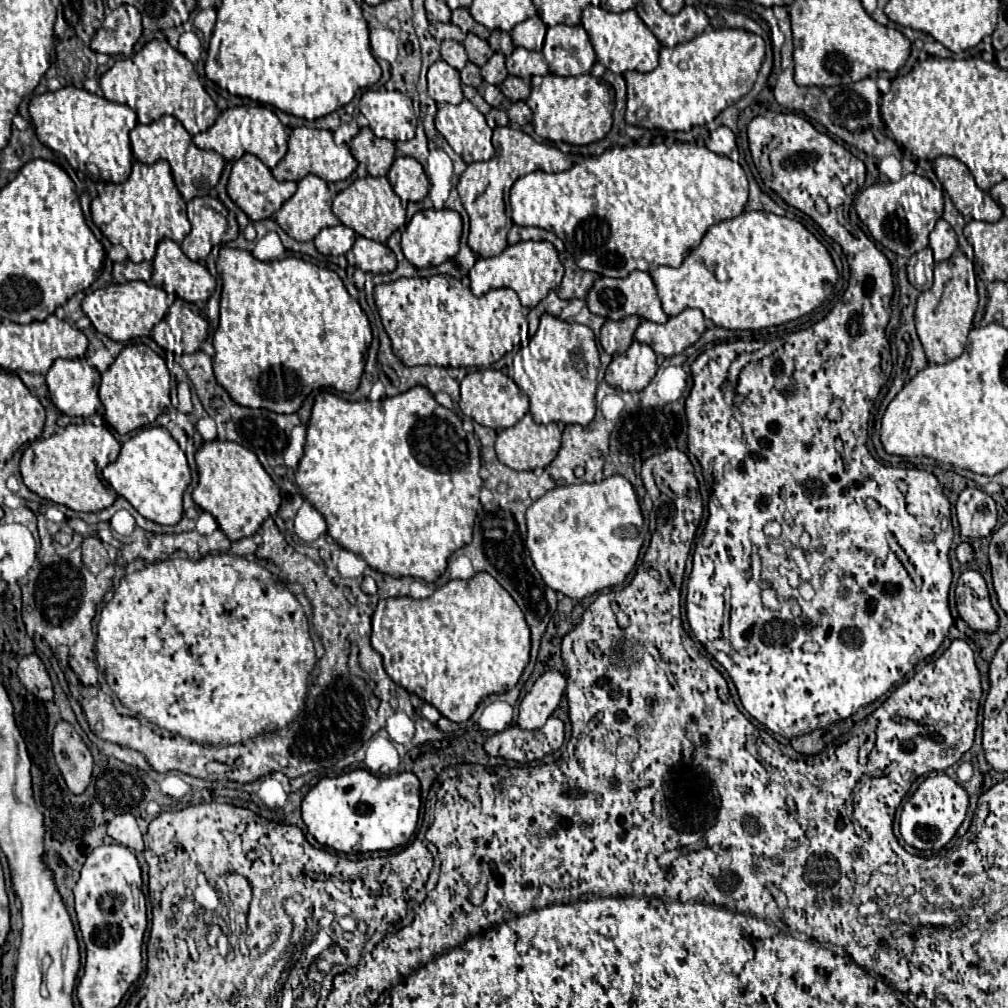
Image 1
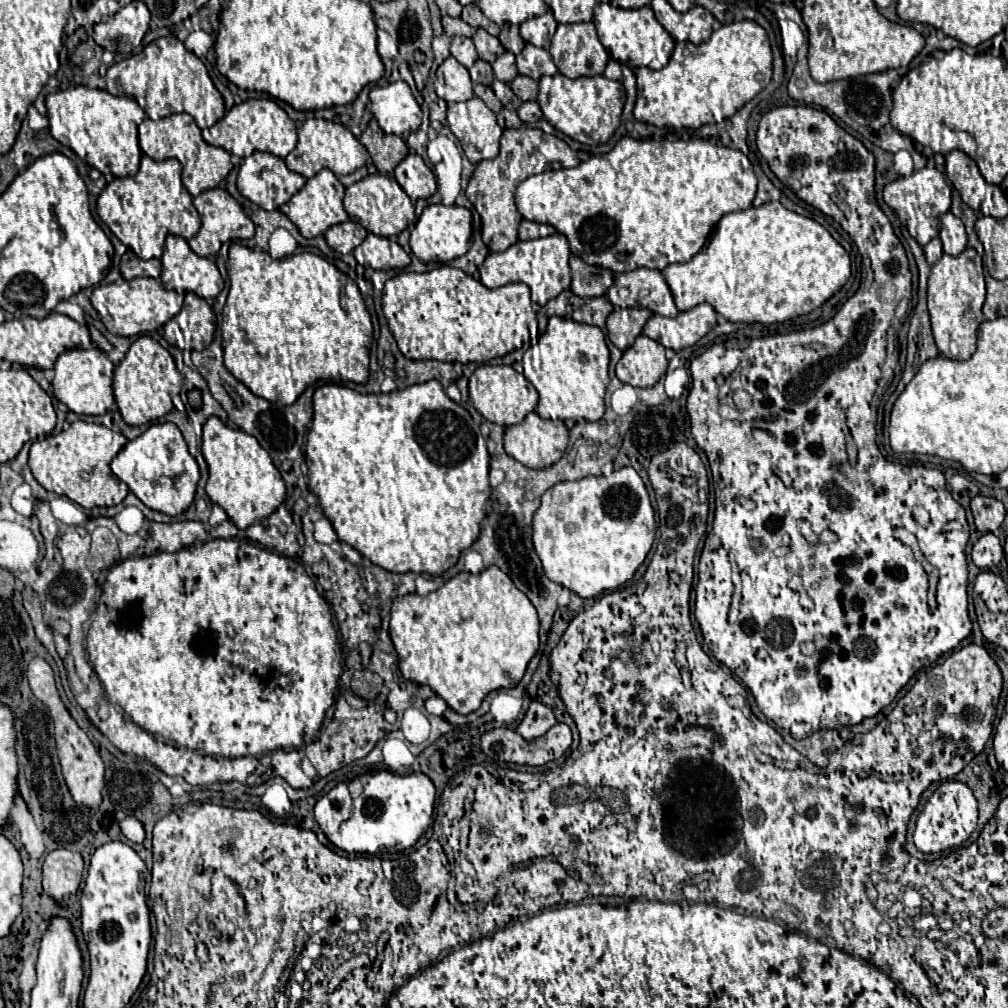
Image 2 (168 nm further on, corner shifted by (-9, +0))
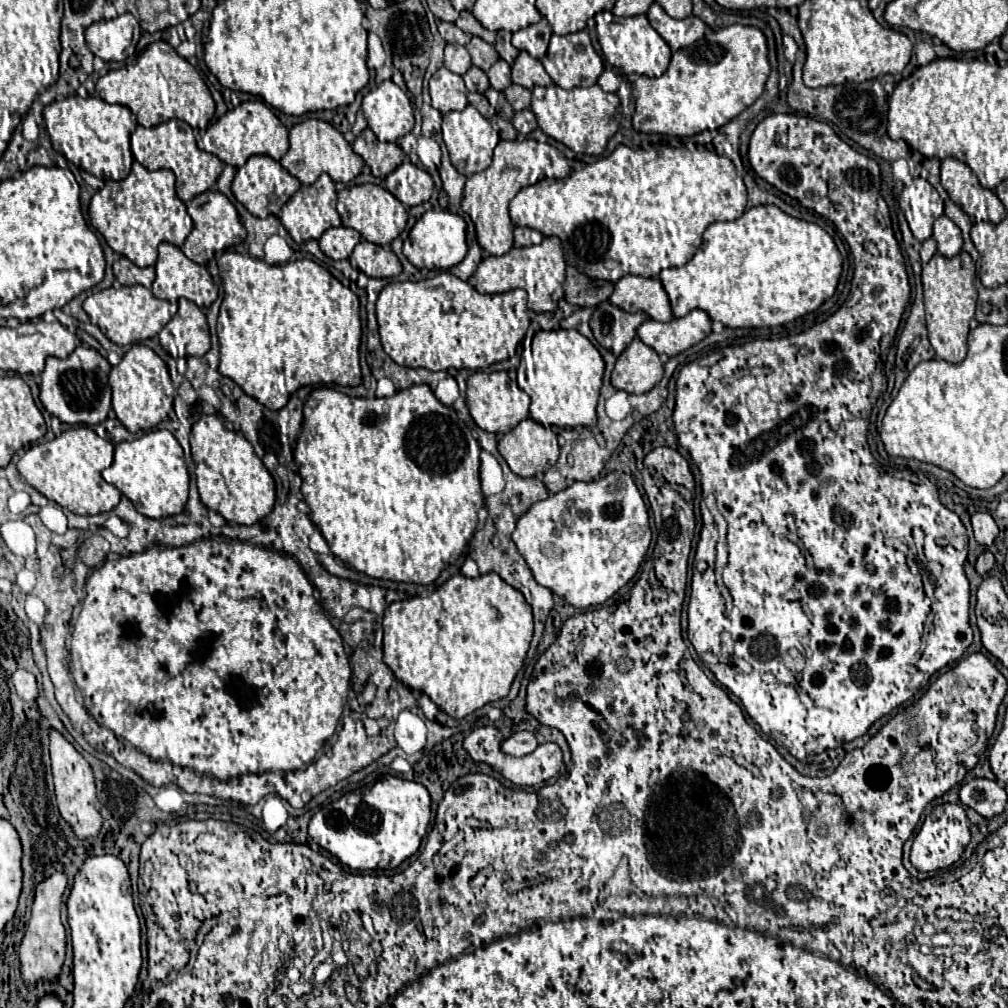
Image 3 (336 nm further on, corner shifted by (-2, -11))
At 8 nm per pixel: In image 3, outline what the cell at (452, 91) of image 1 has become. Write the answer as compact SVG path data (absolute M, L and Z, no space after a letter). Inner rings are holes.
M445 66L439 68L429 82L431 88L431 104L441 114L463 110L467 106L467 88L463 84L463 78L459 74L453 74Z

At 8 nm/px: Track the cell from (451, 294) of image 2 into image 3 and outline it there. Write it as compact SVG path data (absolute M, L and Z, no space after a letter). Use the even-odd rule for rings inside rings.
M439 272L433 278L419 282L391 282L377 298L377 322L383 350L399 364L409 368L447 370L447 368L469 368L485 370L495 362L507 360L515 354L519 342L529 328L527 296L525 290L509 290L505 294L479 294L469 282L459 280L449 272Z

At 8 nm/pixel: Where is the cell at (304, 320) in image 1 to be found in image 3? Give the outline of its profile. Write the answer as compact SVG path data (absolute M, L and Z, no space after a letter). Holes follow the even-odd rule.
M225 252L219 258L219 270L225 288L217 320L217 336L221 346L219 372L239 384L245 394L253 396L269 410L281 410L289 396L301 386L361 384L359 298L333 274L329 274L329 270L307 258L269 266L265 260L239 252Z

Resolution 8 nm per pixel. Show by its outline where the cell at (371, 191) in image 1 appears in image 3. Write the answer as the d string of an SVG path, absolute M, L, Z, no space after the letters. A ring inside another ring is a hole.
M359 184L337 192L337 212L343 226L357 230L365 240L387 248L407 226L407 208L385 188L377 184Z

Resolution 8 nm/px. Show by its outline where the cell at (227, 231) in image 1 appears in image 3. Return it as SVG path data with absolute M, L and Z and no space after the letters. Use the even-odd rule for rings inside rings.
M207 190L203 194L197 194L187 204L187 212L193 218L193 232L187 236L187 240L185 240L181 249L189 260L193 260L198 264L212 259L215 252L225 252L231 246L241 244L241 240L245 240L245 236L247 236L245 226L241 224L235 206L219 190Z

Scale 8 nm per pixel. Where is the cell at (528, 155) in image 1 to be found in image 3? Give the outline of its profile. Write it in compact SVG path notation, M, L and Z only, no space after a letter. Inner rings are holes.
M527 138L523 142L501 140L495 146L495 156L491 166L483 172L469 176L463 190L461 208L471 216L475 224L479 246L491 256L507 254L513 248L513 230L515 230L515 224L509 218L509 200L529 184L535 184L543 178L567 178L569 174L571 168L565 156L555 146L541 144L533 138Z

